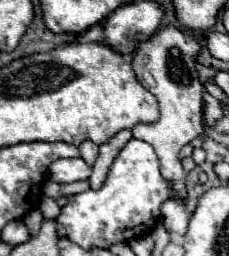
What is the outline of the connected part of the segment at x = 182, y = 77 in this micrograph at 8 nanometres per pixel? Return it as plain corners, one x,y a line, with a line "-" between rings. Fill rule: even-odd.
164,26
146,42
138,42
132,52
132,70
138,82
158,98
160,118
152,124
138,124
132,128
136,140
148,142
160,160
162,176
172,184
172,200
186,202
186,172
182,170
178,152
190,140
204,132
202,126
202,82
196,70
196,58
202,50
200,38
176,26

